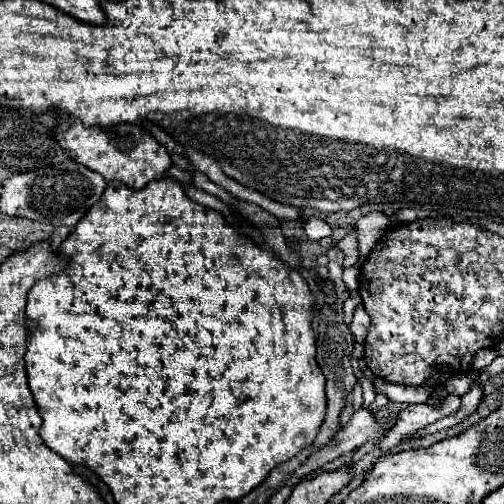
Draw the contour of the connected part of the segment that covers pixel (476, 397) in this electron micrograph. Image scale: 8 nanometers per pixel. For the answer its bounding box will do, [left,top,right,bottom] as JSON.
[410,383,484,439]

